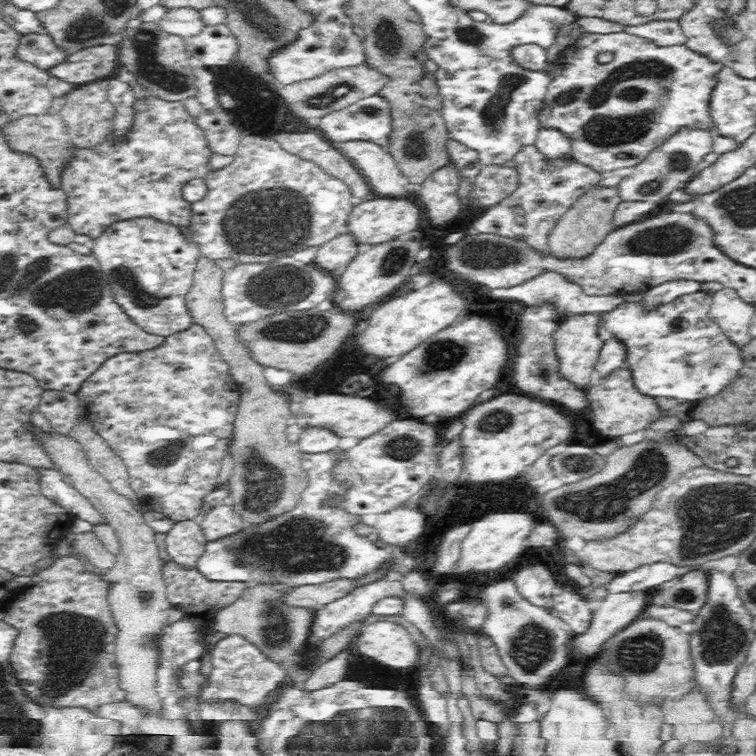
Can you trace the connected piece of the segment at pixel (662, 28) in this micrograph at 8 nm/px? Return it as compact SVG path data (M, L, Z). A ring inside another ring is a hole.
M650 22L642 26L623 26L622 32L640 37L660 48L684 46L686 35L679 22Z

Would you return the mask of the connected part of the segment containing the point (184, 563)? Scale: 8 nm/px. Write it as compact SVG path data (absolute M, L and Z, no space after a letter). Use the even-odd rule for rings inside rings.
M197 519L176 521L166 533L165 542L171 564L184 571L196 570L198 559L209 543Z

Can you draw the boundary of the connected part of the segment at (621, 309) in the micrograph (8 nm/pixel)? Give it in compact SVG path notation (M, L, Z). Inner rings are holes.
M696 292L679 297L667 304L649 308L646 304L622 302L614 310L600 312L602 328L610 332L610 338L624 345L626 351L625 365L630 372L632 383L640 395L655 398L676 398L684 403L694 403L698 400L716 398L730 383L733 382L745 367L745 359L741 346L732 342L726 333L709 315L713 304L712 293Z

